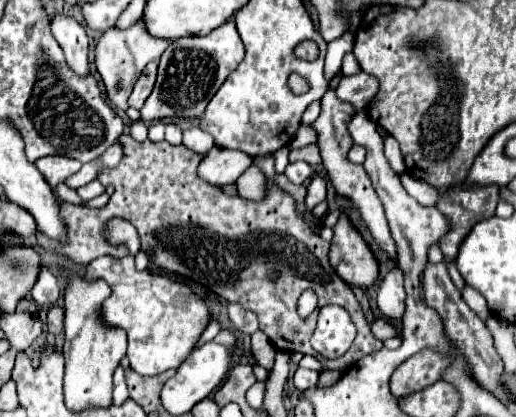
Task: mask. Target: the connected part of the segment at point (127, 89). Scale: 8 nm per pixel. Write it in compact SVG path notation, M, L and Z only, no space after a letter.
M139 18L127 30L109 28L99 38L99 42L95 46L95 66L97 66L97 72L103 78L103 84L105 84L105 90L107 90L107 98L117 110L127 110L127 98L129 98L129 94L133 90L133 84L139 78L141 70L149 62L157 62L161 58L161 54L165 52L167 44L171 44L171 40L159 40L159 38L155 38L155 36L151 36L147 32L147 28L143 26L143 18Z

